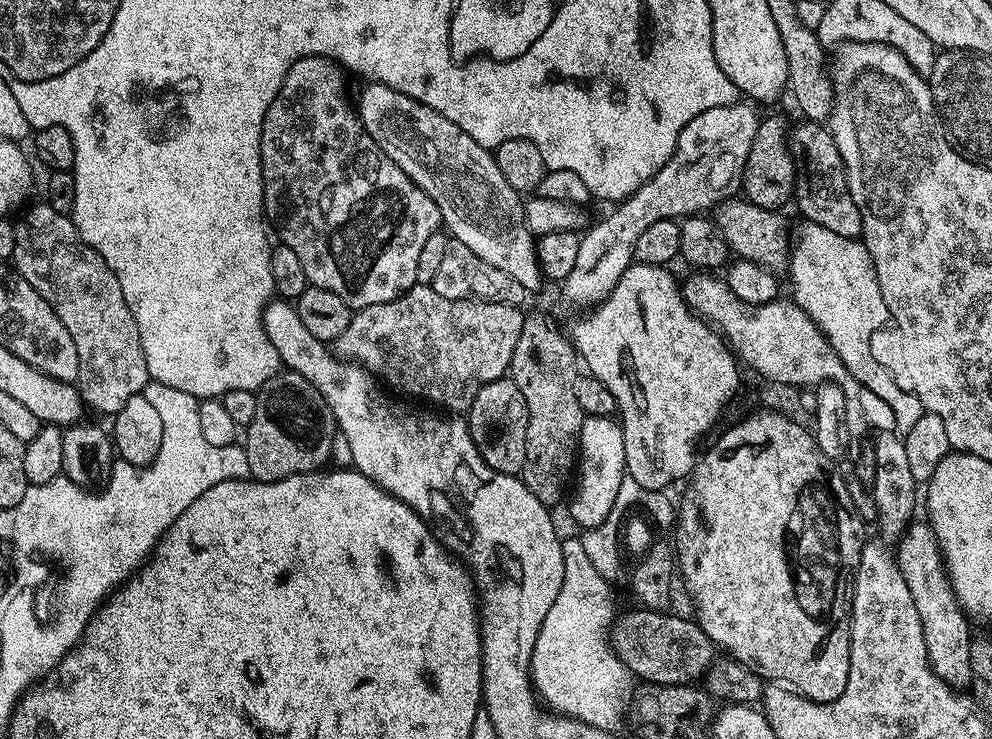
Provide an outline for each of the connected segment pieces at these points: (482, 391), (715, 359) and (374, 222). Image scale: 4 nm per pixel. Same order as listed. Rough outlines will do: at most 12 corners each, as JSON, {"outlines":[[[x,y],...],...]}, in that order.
{"outlines":[[[510,378],[480,385],[466,413],[480,457],[520,476],[528,407]],[[659,264],[574,335],[616,399],[627,479],[667,489],[736,388]],[[290,66],[264,115],[264,211],[349,308],[416,284],[436,203]]]}

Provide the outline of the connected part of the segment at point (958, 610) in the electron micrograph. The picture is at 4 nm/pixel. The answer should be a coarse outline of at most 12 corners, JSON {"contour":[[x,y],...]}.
{"contour":[[909,525],[894,561],[918,609],[928,665],[961,690],[974,637],[936,536]]}

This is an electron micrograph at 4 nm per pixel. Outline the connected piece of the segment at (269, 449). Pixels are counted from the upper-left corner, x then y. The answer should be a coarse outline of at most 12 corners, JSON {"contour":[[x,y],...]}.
{"contour":[[267,380],[242,436],[251,479],[321,471],[334,421],[318,390]]}

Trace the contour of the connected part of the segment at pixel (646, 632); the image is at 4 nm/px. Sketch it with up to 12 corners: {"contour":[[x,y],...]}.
{"contour":[[617,615],[610,648],[650,684],[689,685],[713,662],[695,619]]}

